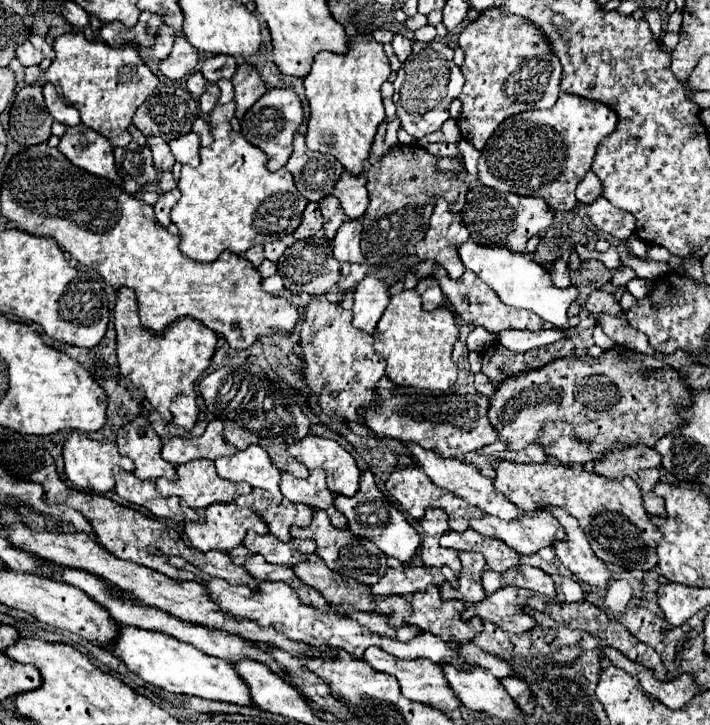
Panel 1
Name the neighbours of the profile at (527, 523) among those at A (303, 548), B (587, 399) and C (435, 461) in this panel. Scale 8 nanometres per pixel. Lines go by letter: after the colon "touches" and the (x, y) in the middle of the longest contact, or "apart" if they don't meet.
A: apart
B: apart
C: touches (500, 518)

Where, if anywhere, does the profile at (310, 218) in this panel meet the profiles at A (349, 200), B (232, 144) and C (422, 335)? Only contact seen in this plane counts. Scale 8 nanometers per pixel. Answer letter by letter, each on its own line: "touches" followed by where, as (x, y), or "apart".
A: apart
B: touches (299, 221)
C: apart

